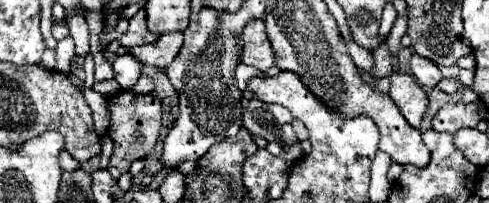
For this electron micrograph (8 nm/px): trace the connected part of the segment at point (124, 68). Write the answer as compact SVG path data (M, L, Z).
M130 54L118 56L112 66L114 66L114 80L124 90L130 90L136 84L136 80L140 78L140 74L142 74L142 62L138 62Z

